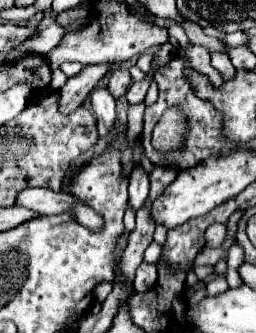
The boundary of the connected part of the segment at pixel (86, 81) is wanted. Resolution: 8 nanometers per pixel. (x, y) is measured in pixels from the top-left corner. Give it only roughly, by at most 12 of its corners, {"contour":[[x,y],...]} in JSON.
{"contour":[[119,63],[87,65],[59,89],[63,115],[81,107]]}

